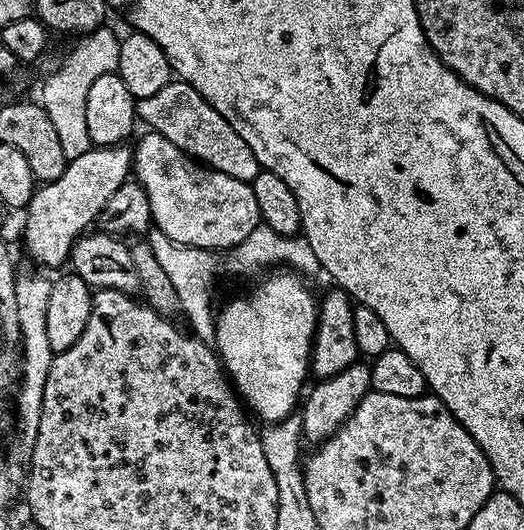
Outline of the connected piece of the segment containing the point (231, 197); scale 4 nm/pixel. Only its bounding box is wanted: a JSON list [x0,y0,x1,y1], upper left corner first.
[132,130,261,249]

